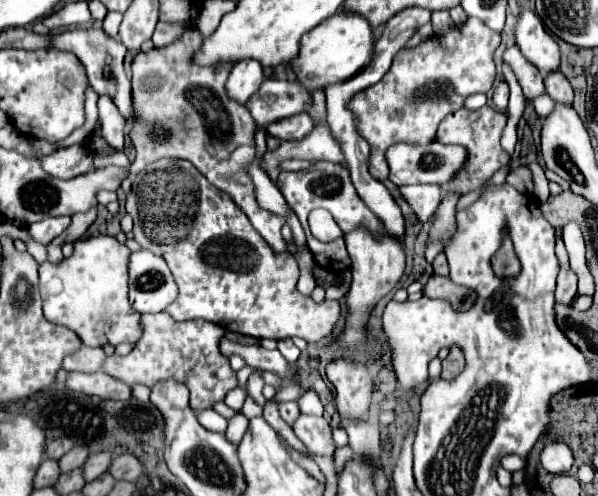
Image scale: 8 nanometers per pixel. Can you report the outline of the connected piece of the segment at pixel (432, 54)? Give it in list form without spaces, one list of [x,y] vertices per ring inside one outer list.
[[[468,18],[462,26],[456,26],[442,36],[432,36],[414,48],[402,48],[394,56],[390,70],[384,74],[384,78],[378,84],[352,96],[348,108],[354,112],[358,134],[364,136],[370,144],[370,174],[376,180],[384,182],[388,178],[390,168],[386,164],[386,148],[390,148],[390,144],[398,144],[398,142],[430,144],[436,138],[438,124],[444,120],[446,114],[462,108],[466,96],[474,92],[486,94],[492,88],[496,78],[494,52],[498,44],[500,44],[498,32],[486,28],[486,24],[482,24],[482,20],[478,18]]]

